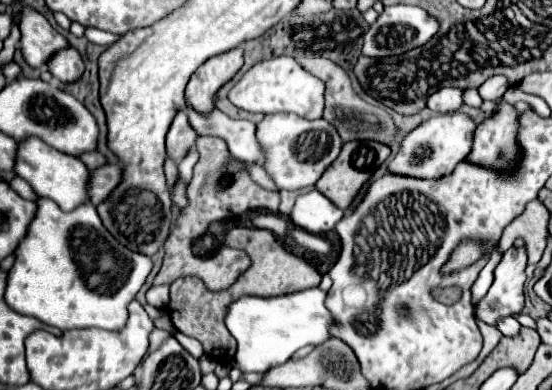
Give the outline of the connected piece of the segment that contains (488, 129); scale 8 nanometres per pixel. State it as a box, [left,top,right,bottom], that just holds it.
[467,104,519,168]

